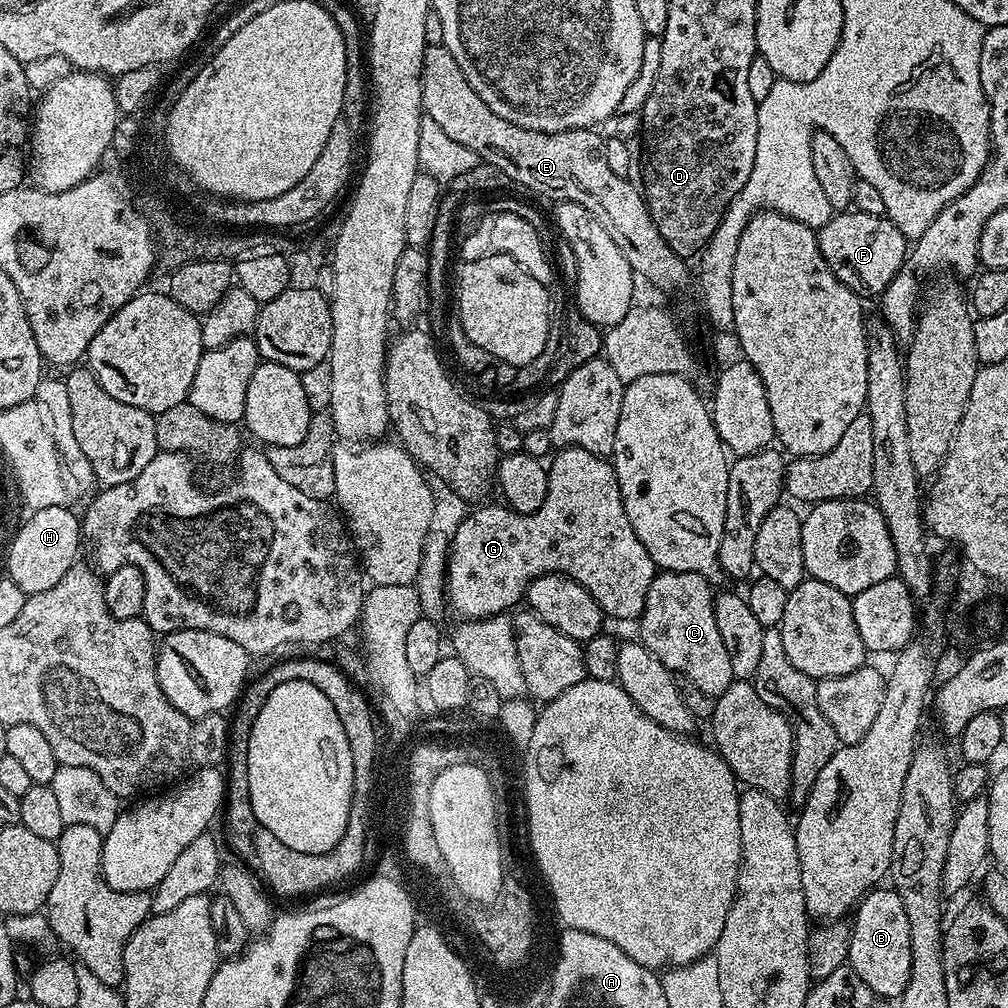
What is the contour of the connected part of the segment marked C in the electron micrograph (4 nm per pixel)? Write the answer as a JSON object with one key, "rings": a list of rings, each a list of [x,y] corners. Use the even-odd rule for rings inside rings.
{"rings":[[[657,571],[650,582],[650,590],[646,592],[646,606],[638,621],[638,640],[673,674],[691,678],[699,688],[706,690],[706,694],[718,697],[726,690],[726,686],[732,684],[734,677],[730,670],[730,654],[726,654],[726,646],[718,635],[718,621],[714,618],[714,588],[708,585],[708,578],[702,572]]]}

